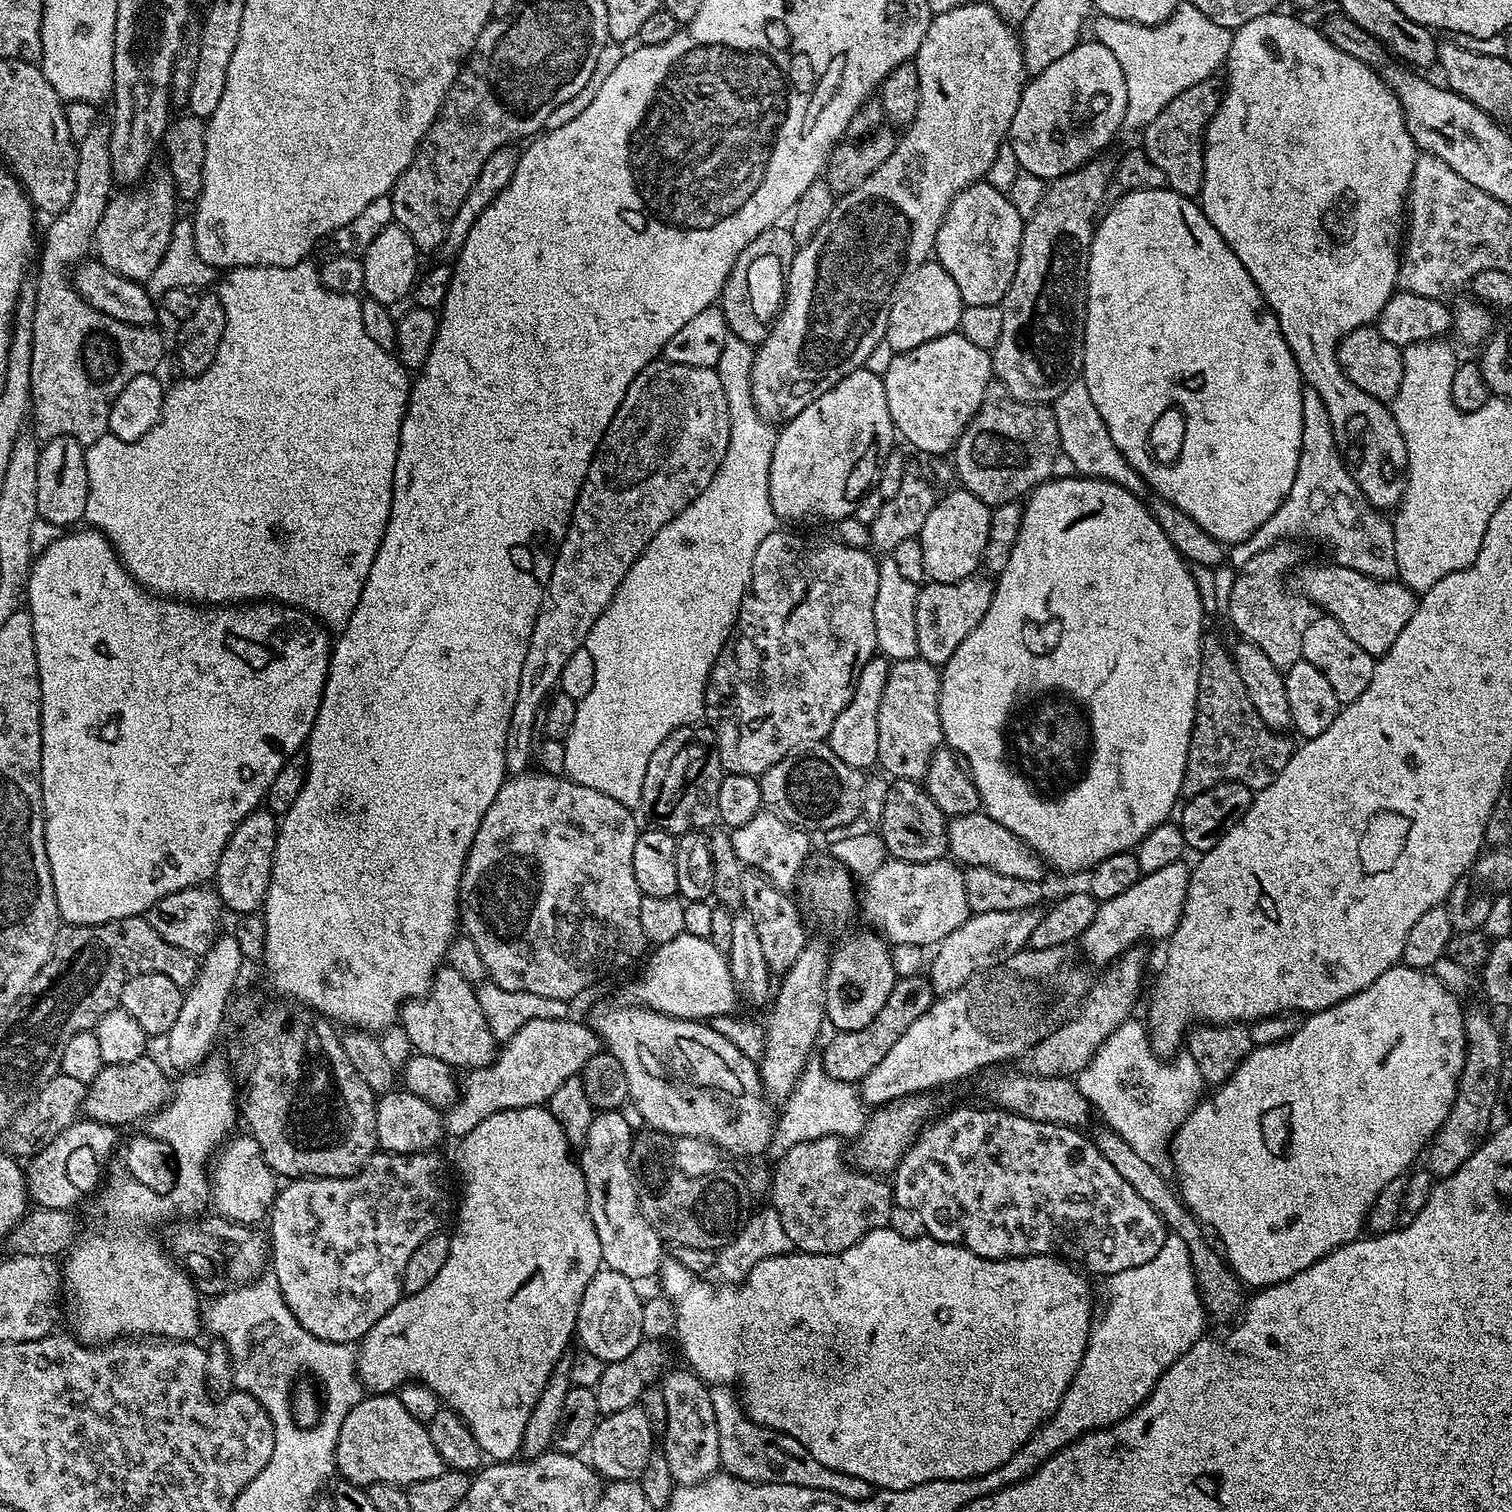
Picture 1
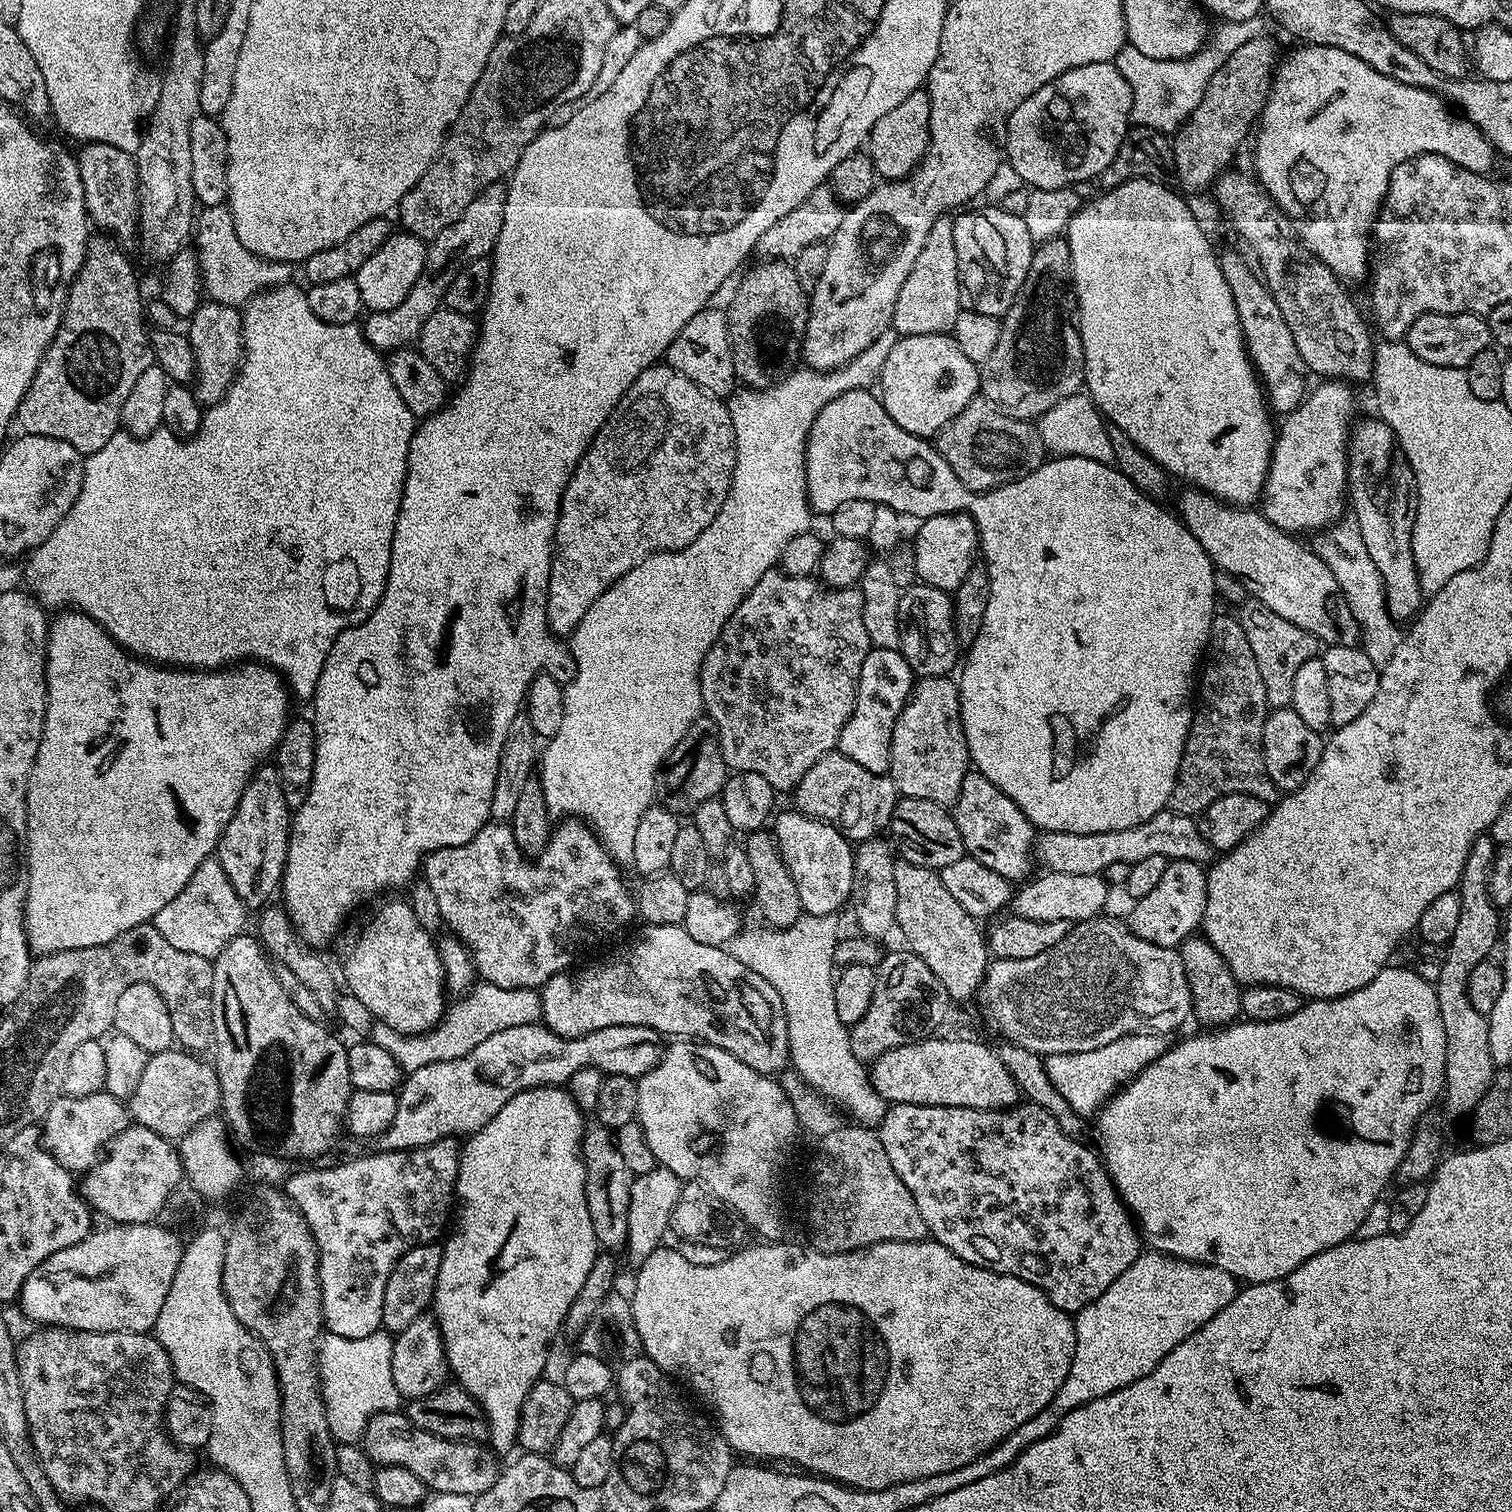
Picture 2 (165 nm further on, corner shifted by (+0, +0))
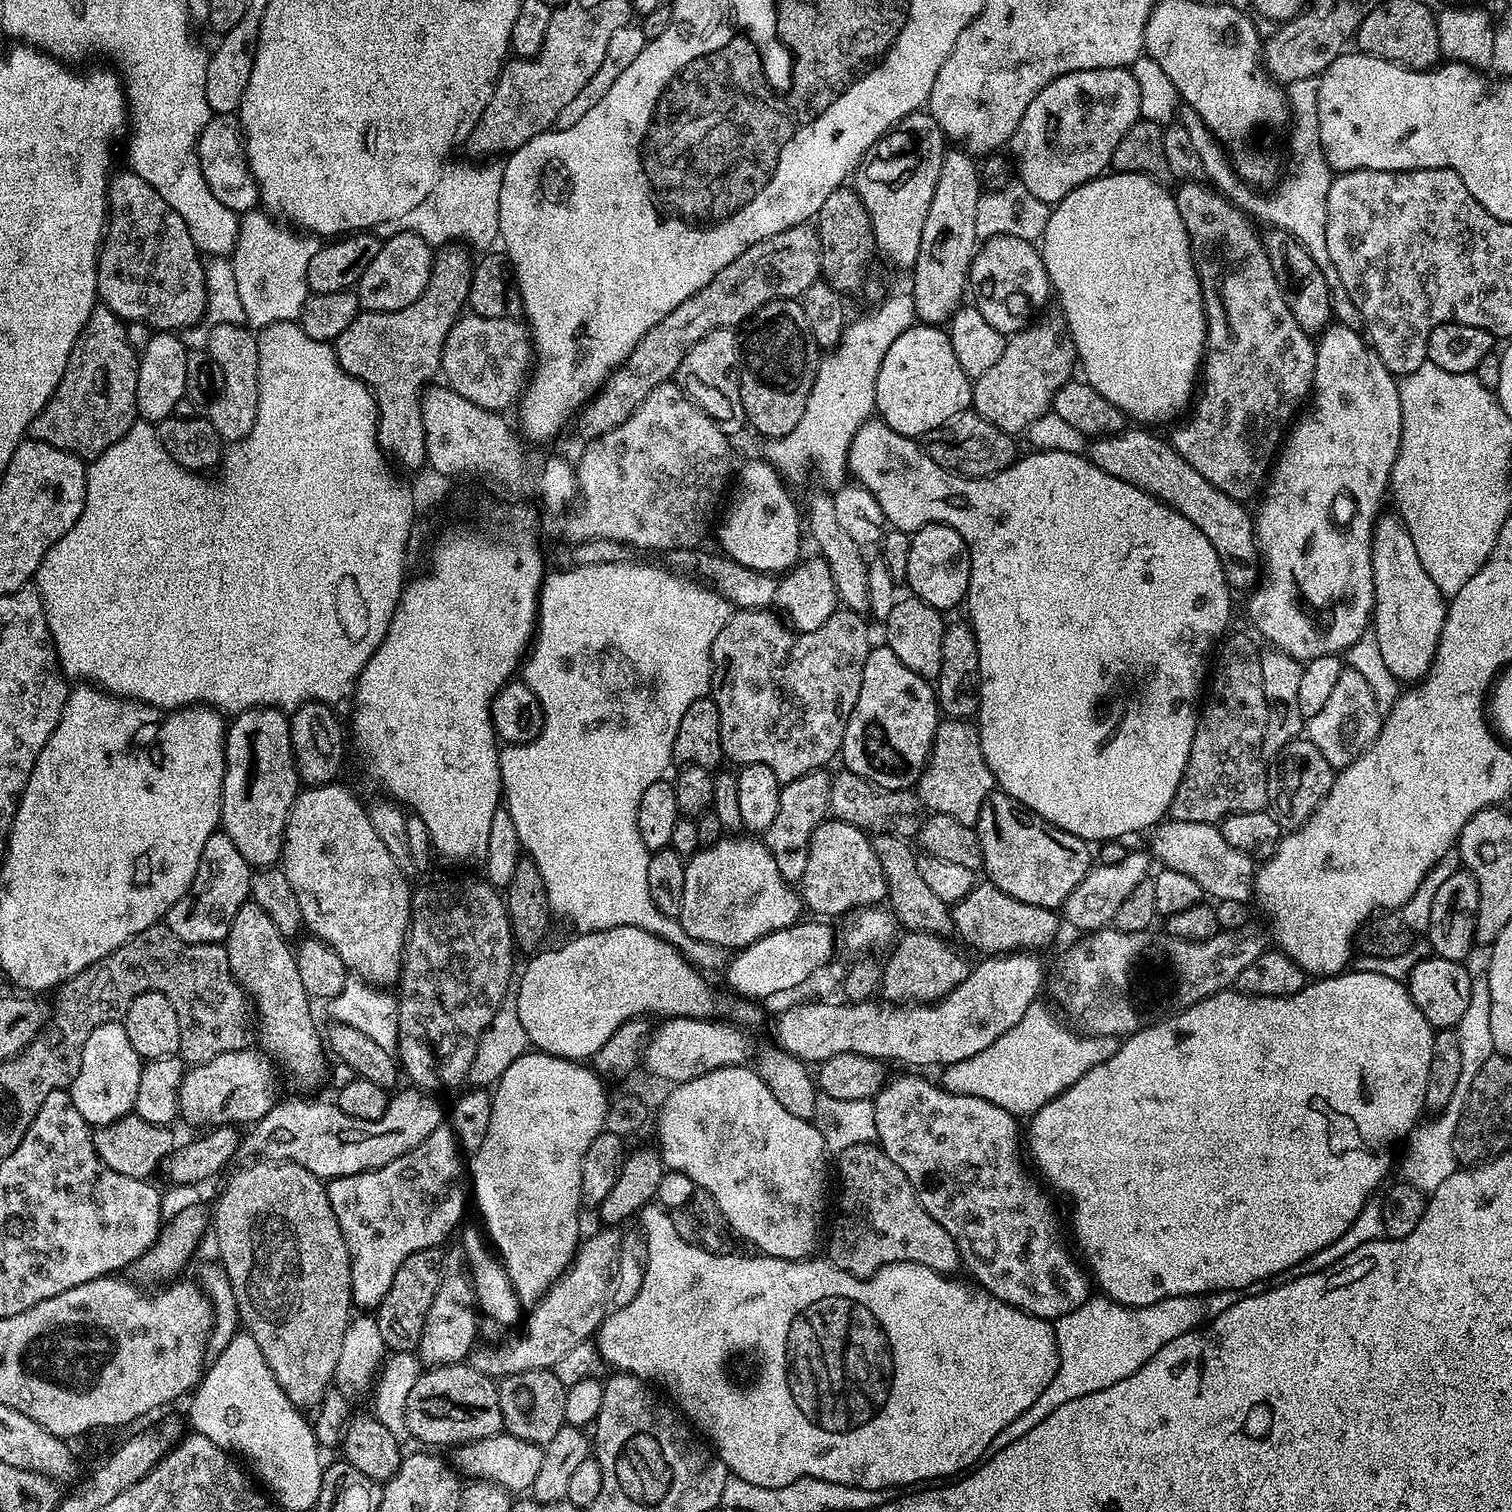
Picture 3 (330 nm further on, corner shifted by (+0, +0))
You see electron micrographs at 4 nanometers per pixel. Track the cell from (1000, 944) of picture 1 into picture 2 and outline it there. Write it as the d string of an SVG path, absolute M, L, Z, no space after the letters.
M1049 871L1040 875L1044 876L1033 875L1015 889L1010 905L1011 915L1030 918L1034 922L1079 922L1095 920L1105 911L1104 903L1108 900L1110 885L1104 881L1103 875L1058 874Z

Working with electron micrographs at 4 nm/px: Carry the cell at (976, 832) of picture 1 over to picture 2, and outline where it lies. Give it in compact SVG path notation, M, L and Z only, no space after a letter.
M1171 810L1154 814L1130 830L1106 830L1102 834L1070 834L1069 832L1040 832L1034 845L1034 860L1041 869L1058 874L1101 875L1113 862L1137 864L1142 858L1162 854L1168 861L1207 861L1210 849L1206 838L1202 838L1200 825L1191 816L1183 816Z

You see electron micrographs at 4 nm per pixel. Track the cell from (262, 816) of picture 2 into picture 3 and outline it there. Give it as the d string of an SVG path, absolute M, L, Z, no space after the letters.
M261 706L258 708L248 708L245 712L239 713L233 720L236 721L233 724L231 721L227 725L224 738L224 789L220 795L220 824L222 825L222 831L230 838L230 842L234 842L234 846L238 846L238 854L242 854L242 858L246 858L246 862L253 869L270 868L280 859L280 851L284 848L284 831L286 830L288 815L292 809L292 804L296 801L296 793L301 791L302 788L300 776L296 772L296 759L294 758L290 726L288 725L289 717L279 708Z

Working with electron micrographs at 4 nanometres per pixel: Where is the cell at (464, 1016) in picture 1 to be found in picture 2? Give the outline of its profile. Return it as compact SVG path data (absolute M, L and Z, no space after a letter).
M392 900L389 904L384 904L372 916L372 921L365 926L360 932L360 937L352 944L352 949L344 956L344 972L342 968L342 976L348 979L347 991L358 998L358 1002L362 1002L366 1006L366 1010L370 1010L370 1014L377 1021L383 1022L391 1026L395 1032L401 1032L404 1035L416 1035L419 1032L429 1032L431 1028L435 1028L441 1020L444 1019L446 1011L446 1003L444 1004L444 994L446 995L446 983L444 976L443 960L437 948L437 941L434 939L433 933L426 931L422 926L422 922L418 922L418 918L414 914L411 903L400 900Z

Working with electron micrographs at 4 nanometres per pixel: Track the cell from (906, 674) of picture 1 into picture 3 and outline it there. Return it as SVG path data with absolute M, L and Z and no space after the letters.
M941 719L936 727L928 765L914 788L921 805L929 813L949 816L963 824L975 826L982 802L986 802L993 790L992 771L990 766L986 766L986 758L982 754L979 727L968 720Z

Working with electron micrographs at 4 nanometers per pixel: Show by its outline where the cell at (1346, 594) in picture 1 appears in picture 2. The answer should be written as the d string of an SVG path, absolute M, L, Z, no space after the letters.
M1188 486L1183 490L1175 508L1180 520L1198 538L1213 565L1242 582L1251 599L1270 606L1278 618L1302 626L1321 642L1355 645L1359 641L1360 627L1346 606L1338 578L1305 541L1300 541L1303 539L1274 526L1263 511L1225 504L1200 488Z

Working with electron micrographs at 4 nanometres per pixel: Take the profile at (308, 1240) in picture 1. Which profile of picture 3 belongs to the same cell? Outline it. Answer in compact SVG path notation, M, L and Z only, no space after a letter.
M476 1086L471 1090L473 1092L466 1093L452 1109L447 1109L444 1120L434 1130L434 1134L430 1134L430 1138L423 1140L414 1150L402 1154L402 1158L394 1158L394 1162L375 1168L372 1172L336 1176L327 1181L330 1207L334 1209L334 1218L338 1218L338 1226L350 1250L352 1303L357 1309L379 1308L382 1298L386 1298L386 1290L390 1290L390 1282L394 1282L394 1274L398 1274L398 1266L402 1266L402 1262L406 1262L406 1258L410 1258L410 1254L418 1250L443 1245L443 1240L463 1218L466 1185L470 1180L466 1158L475 1156L478 1146L482 1146L486 1126L490 1126L492 1109L492 1097L483 1087Z

